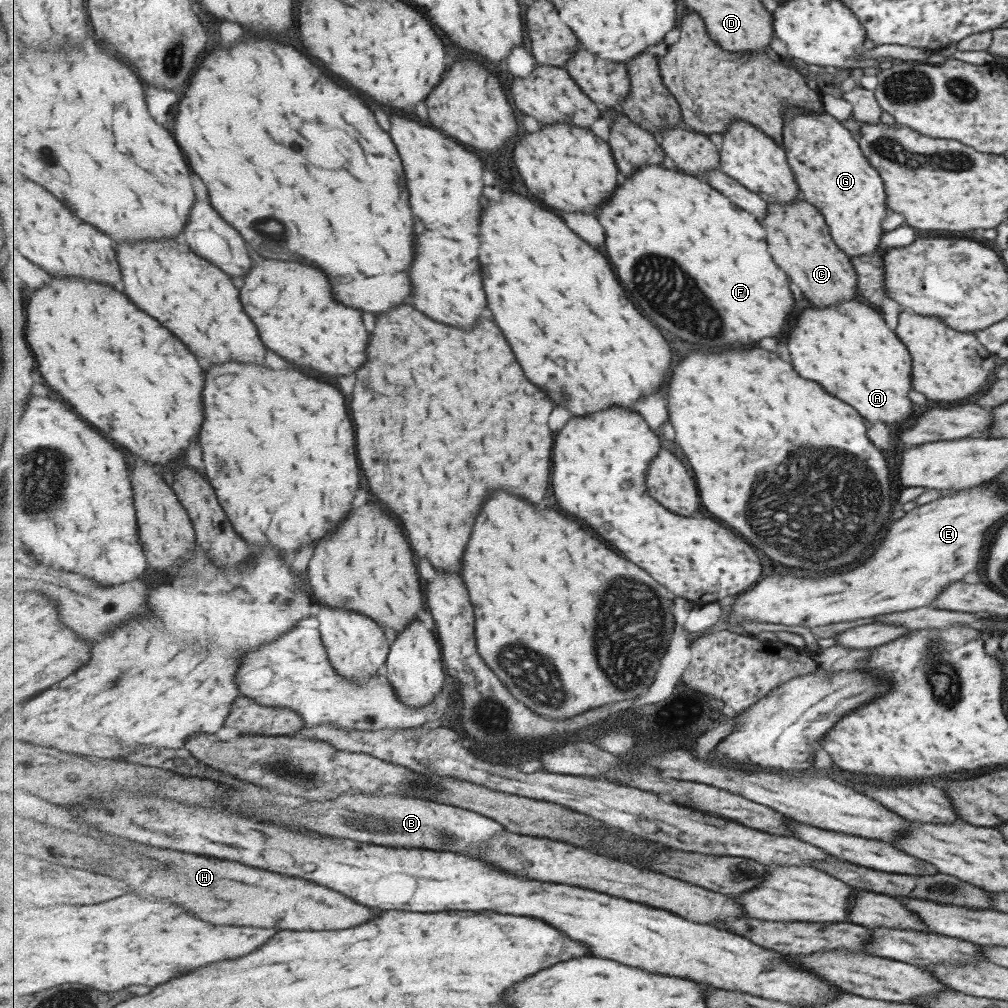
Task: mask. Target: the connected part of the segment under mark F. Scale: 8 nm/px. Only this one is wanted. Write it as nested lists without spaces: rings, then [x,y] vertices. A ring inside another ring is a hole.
[[[648,162],[629,180],[605,202],[599,210],[599,220],[607,230],[607,254],[627,292],[643,308],[643,314],[677,334],[677,338],[703,348],[735,348],[757,344],[763,338],[779,338],[793,316],[793,296],[785,274],[771,260],[762,221],[714,185],[681,169],[665,169],[661,164]]]

